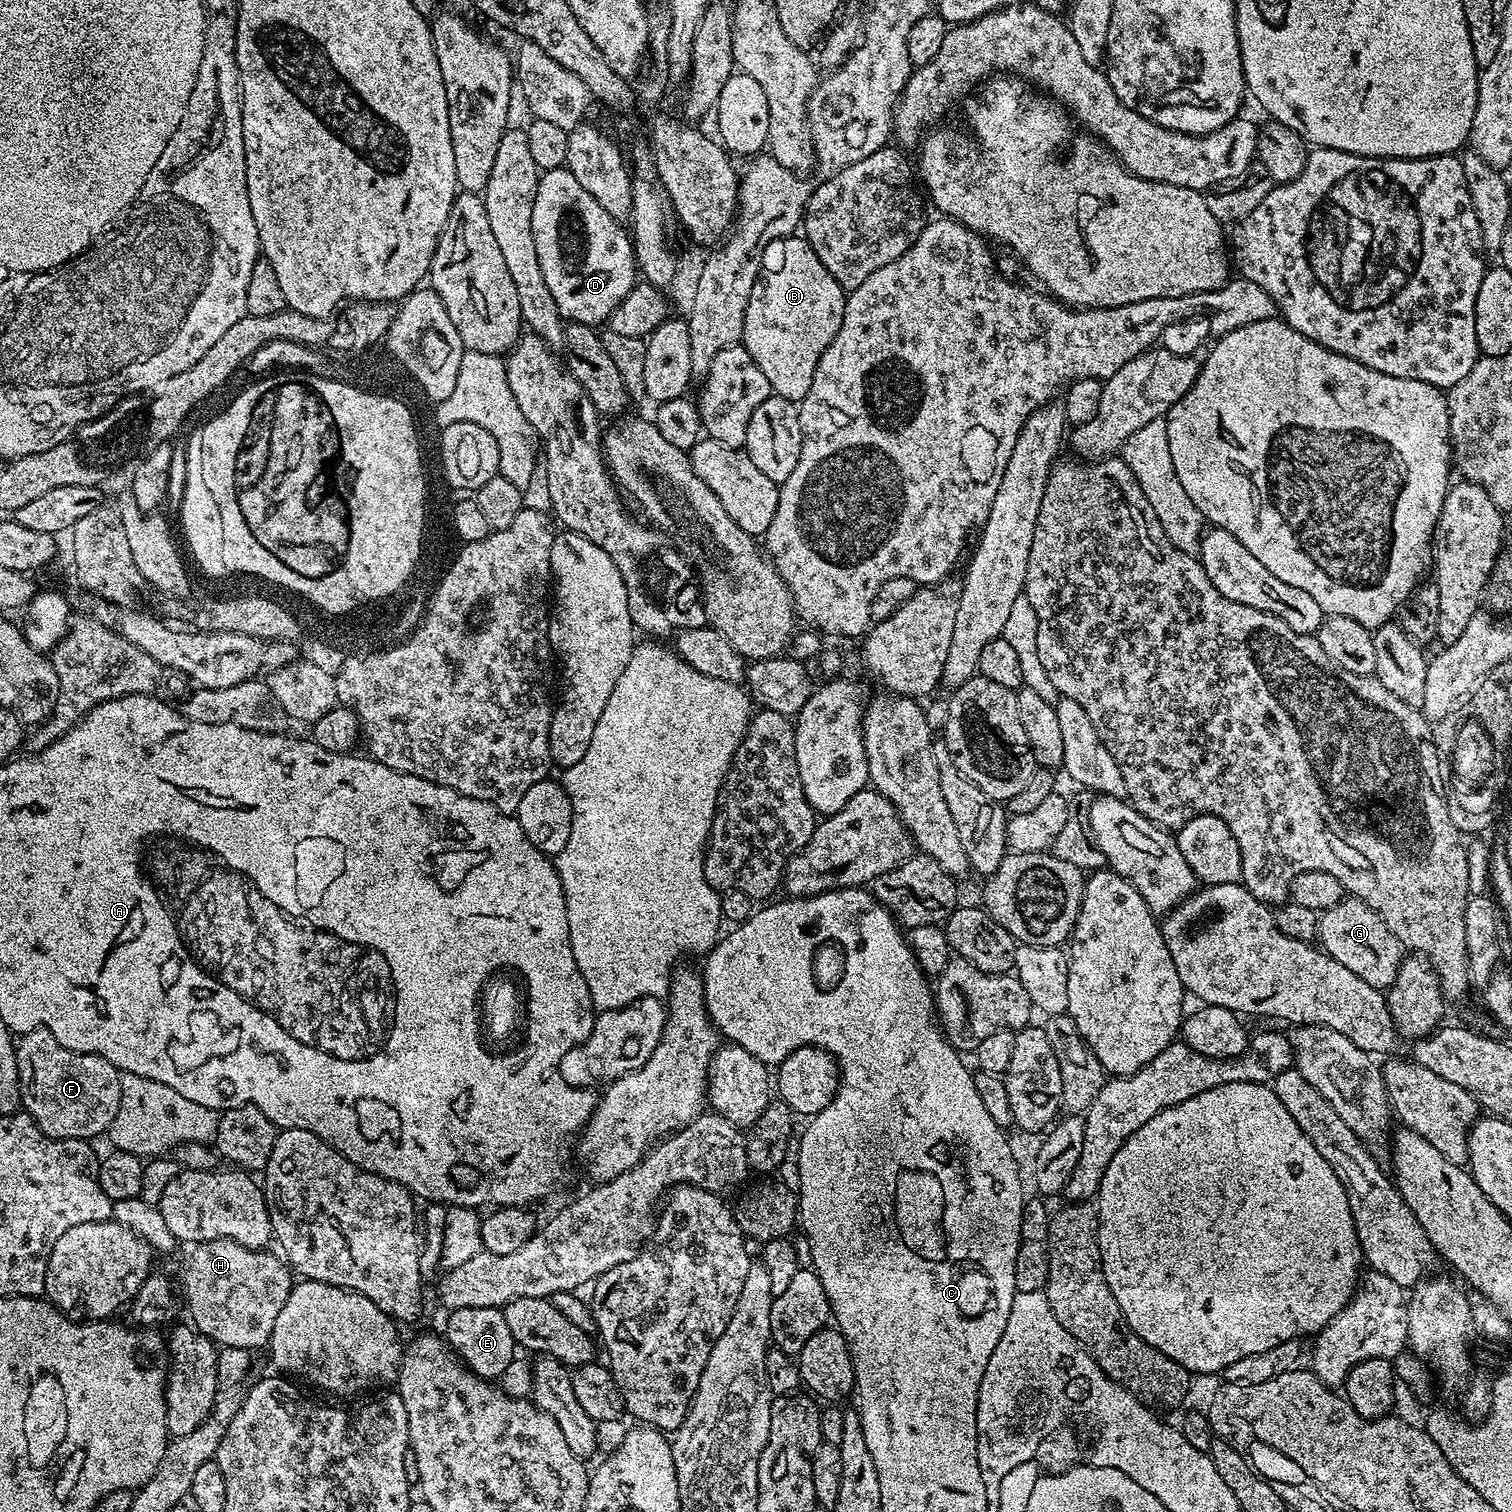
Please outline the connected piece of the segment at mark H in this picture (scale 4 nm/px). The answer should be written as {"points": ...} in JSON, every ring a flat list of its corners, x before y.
{"points":[[211,1240,195,1245,191,1252,188,1265,180,1272,180,1284,178,1280,178,1292,183,1307,184,1304,188,1307,191,1327,217,1346,238,1346,249,1350,257,1350,263,1344,265,1347,272,1339,274,1322,292,1292,294,1276,289,1265,275,1251,247,1248,233,1240]]}

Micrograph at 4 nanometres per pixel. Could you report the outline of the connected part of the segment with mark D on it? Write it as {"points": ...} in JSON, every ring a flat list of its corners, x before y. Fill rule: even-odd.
{"points":[[565,166,549,172,541,171,540,181,536,187,534,198,534,247,538,249,538,266,542,266,542,278,546,278,546,286,554,302,558,302,558,310,565,321,573,324,591,324,600,326,608,319,608,315,630,294,630,290,638,283,636,255,632,249,631,235,619,220,610,218,594,197,578,183,578,178,570,174]]}

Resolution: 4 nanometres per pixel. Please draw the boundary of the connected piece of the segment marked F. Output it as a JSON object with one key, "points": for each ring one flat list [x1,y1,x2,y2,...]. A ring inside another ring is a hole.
{"points":[[35,1028,19,1037,16,1061,23,1111,34,1118,47,1136,92,1142,95,1136,107,1133,122,1098,119,1068,100,1056,62,1046,48,1028]]}

